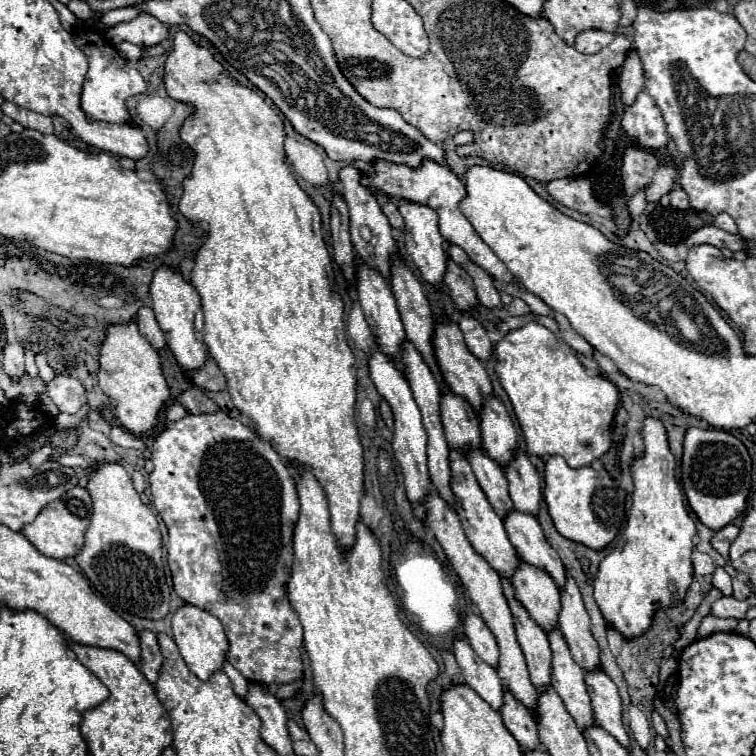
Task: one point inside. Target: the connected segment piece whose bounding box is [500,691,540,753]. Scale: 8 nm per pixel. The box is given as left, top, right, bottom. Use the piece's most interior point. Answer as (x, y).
(516, 717)

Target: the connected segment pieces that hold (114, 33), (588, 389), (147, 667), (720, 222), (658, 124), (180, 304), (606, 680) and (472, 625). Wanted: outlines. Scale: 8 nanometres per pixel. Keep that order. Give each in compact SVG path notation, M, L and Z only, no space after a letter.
M142 13L128 23L118 23L114 27L110 27L106 31L106 39L112 45L130 41L140 47L152 47L152 45L162 43L168 37L168 33L170 33L170 29L162 21L158 21L156 17L152 17L148 13Z
M532 321L506 333L494 353L498 381L512 401L530 455L562 455L570 467L584 467L610 449L620 393L612 381L590 377L556 333Z
M140 631L140 643L142 643L142 673L144 677L154 685L162 667L162 651L158 647L156 635L150 631Z
M726 213L716 215L714 225L716 225L716 227L720 227L720 229L724 229L726 233L732 233L732 235L736 235L736 233L738 233L738 231L736 231L736 223L734 223L734 219L732 219L730 215L726 215Z
M642 91L634 105L626 107L622 129L632 143L642 149L662 149L668 145L668 133L656 101Z
M162 267L154 273L152 285L150 285L150 295L152 295L152 309L156 315L156 321L160 325L160 329L164 331L166 343L170 347L170 351L174 353L178 365L182 367L182 371L192 373L202 369L202 365L208 359L208 351L202 339L202 307L200 307L200 297L194 291L194 287L190 283L184 281L184 277L176 275L172 269Z
M604 671L586 673L586 687L592 697L596 725L606 729L622 747L630 749L630 737L622 725L622 701L618 687Z
M468 613L464 617L464 631L470 647L480 655L480 659L486 661L490 667L498 667L498 643L480 615Z

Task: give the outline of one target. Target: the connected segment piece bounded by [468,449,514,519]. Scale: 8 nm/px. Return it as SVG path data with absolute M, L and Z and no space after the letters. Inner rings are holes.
M482 449L470 451L468 463L472 465L472 471L474 471L482 491L486 493L490 505L504 519L504 513L508 513L508 509L514 509L512 499L508 495L508 481L506 481L504 469L496 461L492 461L486 455L486 451L482 451Z

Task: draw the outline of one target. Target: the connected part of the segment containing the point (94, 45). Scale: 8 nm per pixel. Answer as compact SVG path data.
M84 31L84 33L74 33L74 39L78 47L84 51L88 57L88 73L82 85L82 95L80 95L80 107L86 113L88 121L106 121L106 123L132 123L126 99L132 95L146 93L146 81L138 73L134 65L130 65L126 59L122 59L116 51L116 47L108 45L108 41L96 33L96 31Z

